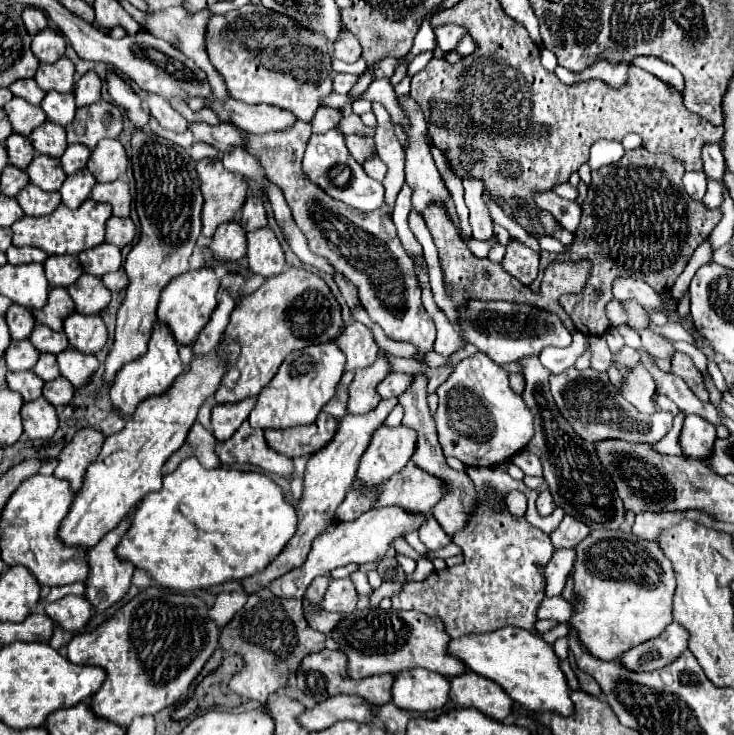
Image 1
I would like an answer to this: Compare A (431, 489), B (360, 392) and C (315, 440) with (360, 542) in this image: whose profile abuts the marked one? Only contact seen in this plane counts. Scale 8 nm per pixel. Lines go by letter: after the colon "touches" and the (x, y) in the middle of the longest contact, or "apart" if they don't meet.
A: touches (400, 509)
B: apart
C: apart

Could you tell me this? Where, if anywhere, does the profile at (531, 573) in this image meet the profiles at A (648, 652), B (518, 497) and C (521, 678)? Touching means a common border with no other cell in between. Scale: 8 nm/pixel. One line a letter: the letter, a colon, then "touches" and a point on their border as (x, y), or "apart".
A: apart
B: touches (511, 513)
C: touches (494, 630)

